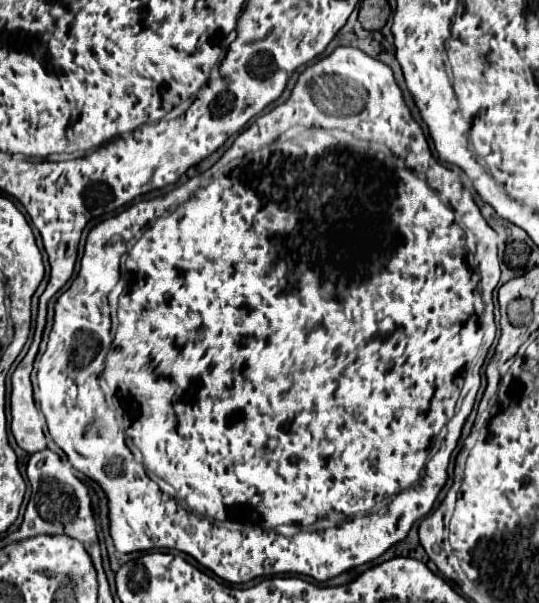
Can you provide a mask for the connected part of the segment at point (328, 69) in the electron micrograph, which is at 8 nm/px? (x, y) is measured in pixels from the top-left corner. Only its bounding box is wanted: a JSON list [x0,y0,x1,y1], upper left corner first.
[36,46,501,584]

